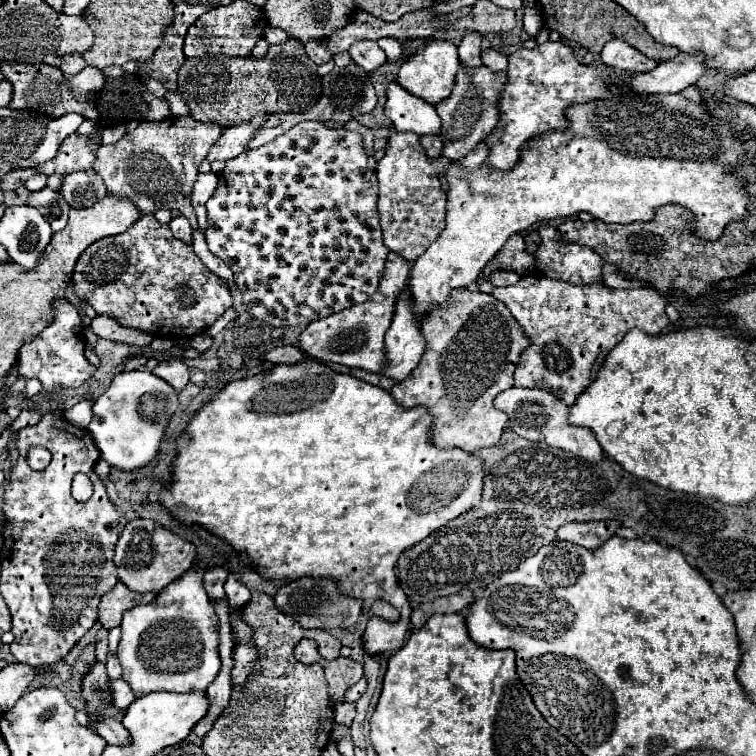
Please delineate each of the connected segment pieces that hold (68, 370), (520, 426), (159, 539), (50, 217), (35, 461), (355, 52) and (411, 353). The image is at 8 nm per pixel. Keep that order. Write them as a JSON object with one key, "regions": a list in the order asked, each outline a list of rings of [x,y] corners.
{"regions":[[[[65,299],[55,301],[55,321],[41,331],[31,343],[25,343],[19,351],[19,375],[25,379],[39,379],[45,391],[55,387],[81,387],[95,375],[95,365],[91,365],[83,351],[85,343],[75,333],[75,327],[81,325],[81,317],[75,305]]],[[[511,387],[511,389],[507,389],[495,397],[495,407],[501,407],[501,411],[507,413],[509,429],[513,429],[523,439],[541,441],[541,443],[547,443],[549,447],[559,447],[559,449],[571,451],[577,457],[583,457],[591,463],[597,463],[603,459],[603,449],[601,449],[599,441],[595,439],[593,431],[587,427],[569,425],[567,423],[569,407],[549,391]]],[[[135,519],[125,525],[125,533],[121,533],[115,549],[115,565],[119,581],[137,593],[161,593],[169,583],[177,581],[183,573],[193,567],[195,547],[185,539],[169,533],[159,527],[155,521]]],[[[45,187],[41,191],[33,191],[27,199],[27,203],[31,207],[37,207],[41,211],[41,215],[49,221],[51,229],[53,231],[61,231],[67,223],[67,217],[69,217],[69,205],[67,201],[61,197],[61,193]]],[[[29,447],[27,451],[27,463],[31,469],[35,471],[43,471],[51,461],[51,453],[45,449],[45,447]]],[[[367,39],[353,43],[349,47],[349,55],[367,73],[375,71],[377,67],[381,67],[385,63],[385,51],[375,41],[367,41]]],[[[405,289],[395,305],[393,323],[385,333],[387,365],[383,373],[395,379],[395,383],[401,383],[403,377],[407,377],[407,373],[411,373],[417,367],[423,351],[425,351],[425,341],[421,335],[421,327],[411,311],[409,289]]]]}

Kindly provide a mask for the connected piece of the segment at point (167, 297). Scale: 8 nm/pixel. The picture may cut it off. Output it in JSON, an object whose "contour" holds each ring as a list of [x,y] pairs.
{"contour":[[[143,215],[131,229],[127,229],[125,233],[119,233],[119,235],[113,235],[113,237],[103,237],[95,243],[91,243],[83,255],[79,257],[77,265],[75,265],[75,273],[73,273],[73,287],[75,287],[75,293],[81,297],[81,299],[87,299],[87,303],[99,313],[99,315],[109,315],[113,319],[117,319],[123,327],[131,327],[131,329],[139,329],[139,331],[145,331],[145,333],[151,333],[155,337],[169,337],[169,339],[191,339],[195,337],[197,333],[205,331],[207,327],[211,327],[231,305],[233,305],[233,295],[231,295],[231,289],[229,289],[229,283],[223,281],[221,277],[217,277],[215,273],[211,273],[203,263],[201,259],[197,257],[197,253],[193,251],[191,245],[179,241],[177,237],[173,237],[169,225],[161,225],[153,215]]]}

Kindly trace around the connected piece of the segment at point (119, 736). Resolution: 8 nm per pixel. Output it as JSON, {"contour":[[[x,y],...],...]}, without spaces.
{"contour":[[[107,717],[107,719],[97,719],[91,721],[91,727],[109,743],[109,745],[127,745],[129,735],[127,729],[123,727],[123,723],[115,717]]]}

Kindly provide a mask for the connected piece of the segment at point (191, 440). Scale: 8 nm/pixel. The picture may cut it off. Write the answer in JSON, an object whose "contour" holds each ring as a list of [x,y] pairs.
{"contour":[[[305,359],[305,361],[293,363],[293,365],[275,365],[271,371],[263,371],[263,373],[259,373],[259,375],[253,375],[253,377],[247,377],[247,379],[239,379],[239,381],[231,381],[231,383],[227,383],[227,385],[225,385],[225,387],[223,387],[223,389],[221,389],[221,391],[219,391],[209,403],[205,403],[197,413],[193,413],[193,415],[189,417],[185,431],[177,437],[177,455],[175,455],[175,459],[173,459],[173,467],[171,467],[171,485],[169,485],[167,489],[163,489],[159,501],[161,501],[161,505],[163,505],[163,507],[165,507],[175,519],[179,519],[181,523],[187,523],[187,525],[199,525],[199,527],[207,529],[209,533],[213,533],[215,537],[219,537],[223,543],[231,545],[231,547],[241,555],[241,561],[243,561],[247,567],[253,567],[253,569],[255,569],[259,575],[263,575],[265,579],[273,579],[273,581],[295,581],[295,579],[301,579],[301,577],[331,577],[331,579],[339,585],[341,595],[347,595],[347,597],[359,597],[359,599],[363,601],[363,609],[365,609],[365,611],[369,611],[369,607],[371,607],[371,603],[373,603],[375,599],[385,599],[385,601],[391,603],[395,609],[399,609],[399,613],[401,613],[401,621],[397,621],[397,623],[389,623],[389,621],[385,621],[385,619],[371,617],[371,621],[367,623],[367,629],[365,629],[365,633],[363,633],[363,651],[365,651],[367,655],[395,653],[397,649],[403,647],[403,643],[405,643],[405,635],[407,635],[407,631],[409,631],[409,623],[411,623],[411,621],[409,621],[409,617],[411,617],[411,603],[409,603],[407,595],[397,587],[395,563],[397,563],[399,555],[401,555],[407,547],[417,545],[423,537],[429,537],[435,529],[443,527],[447,521],[455,519],[457,515],[465,513],[469,507],[475,507],[475,505],[481,501],[481,487],[483,487],[483,461],[481,461],[481,459],[475,459],[471,453],[465,453],[465,451],[459,451],[459,449],[447,449],[447,451],[439,451],[439,449],[435,449],[435,447],[429,443],[429,439],[427,439],[427,435],[429,435],[429,427],[431,427],[431,415],[429,415],[427,409],[423,409],[423,407],[403,409],[403,407],[399,407],[399,405],[395,403],[395,399],[391,397],[389,391],[379,389],[379,387],[369,385],[369,383],[363,383],[361,379],[355,379],[355,377],[351,377],[351,375],[335,373],[335,371],[331,371],[331,369],[329,369],[327,365],[323,365],[323,363],[317,363],[317,361],[313,361],[313,359]]]}

